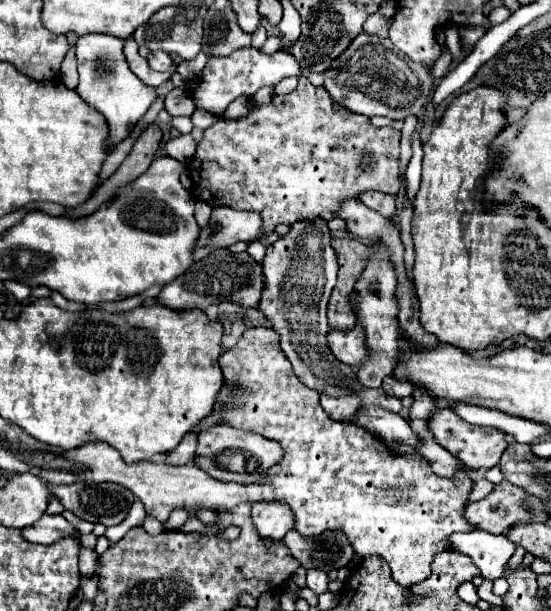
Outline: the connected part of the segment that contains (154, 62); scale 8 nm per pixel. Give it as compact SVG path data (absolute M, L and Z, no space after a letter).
M157 51L157 53L147 55L147 63L153 71L167 71L171 67L171 57L165 51Z

